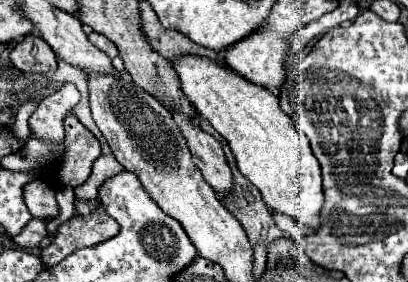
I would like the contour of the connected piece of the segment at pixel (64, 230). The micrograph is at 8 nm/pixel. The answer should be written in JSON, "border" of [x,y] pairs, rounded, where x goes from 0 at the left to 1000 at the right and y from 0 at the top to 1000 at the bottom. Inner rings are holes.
{"border":[[[186,709],[186,759],[142,809],[137,844],[118,879],[103,887],[98,908],[113,943],[137,943],[167,901],[211,872],[235,872],[284,837],[289,816],[294,801],[260,759],[240,709]]]}

